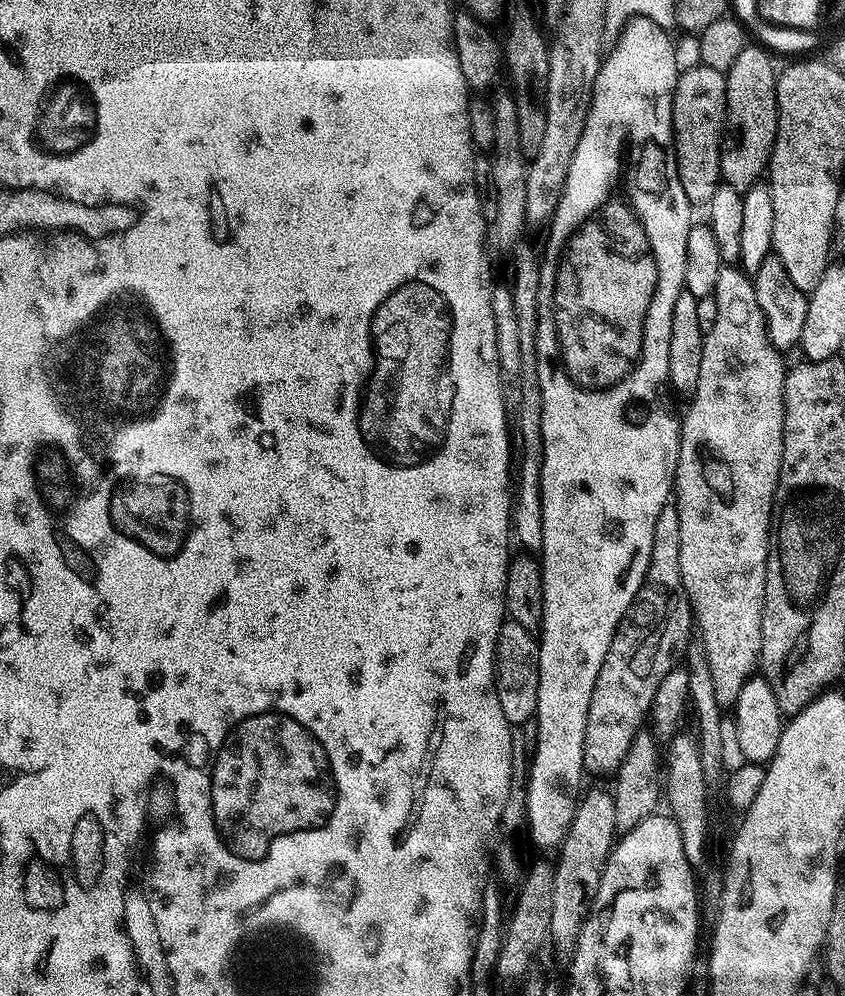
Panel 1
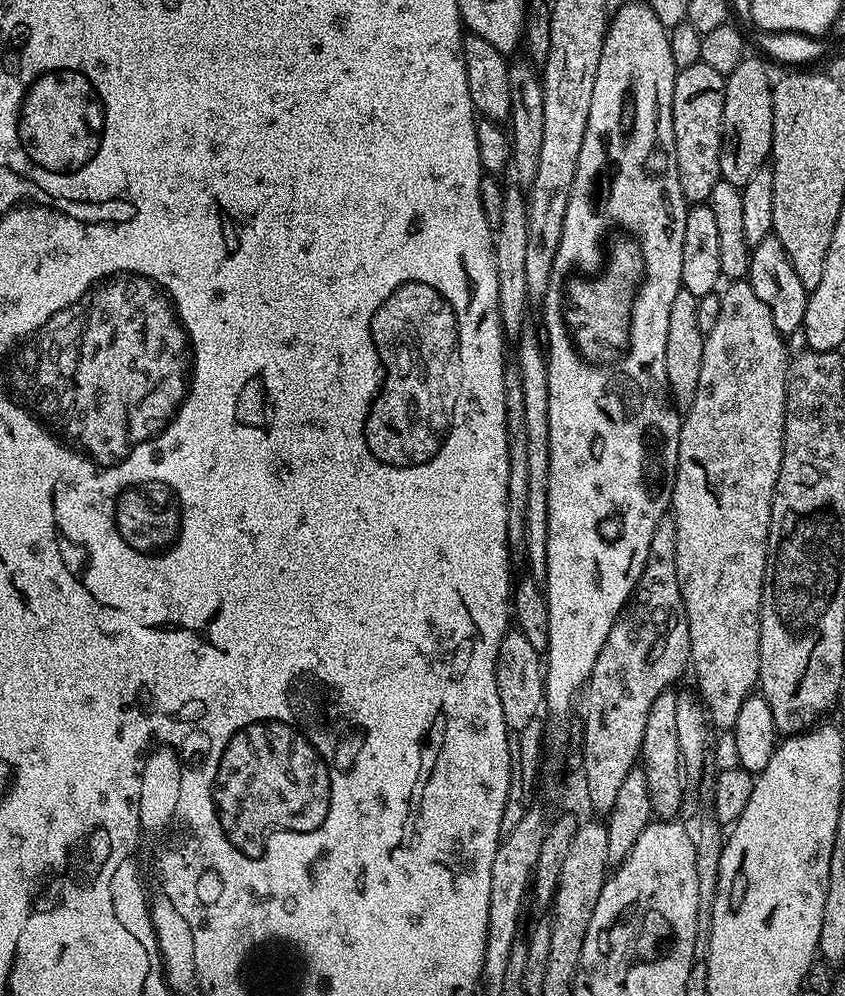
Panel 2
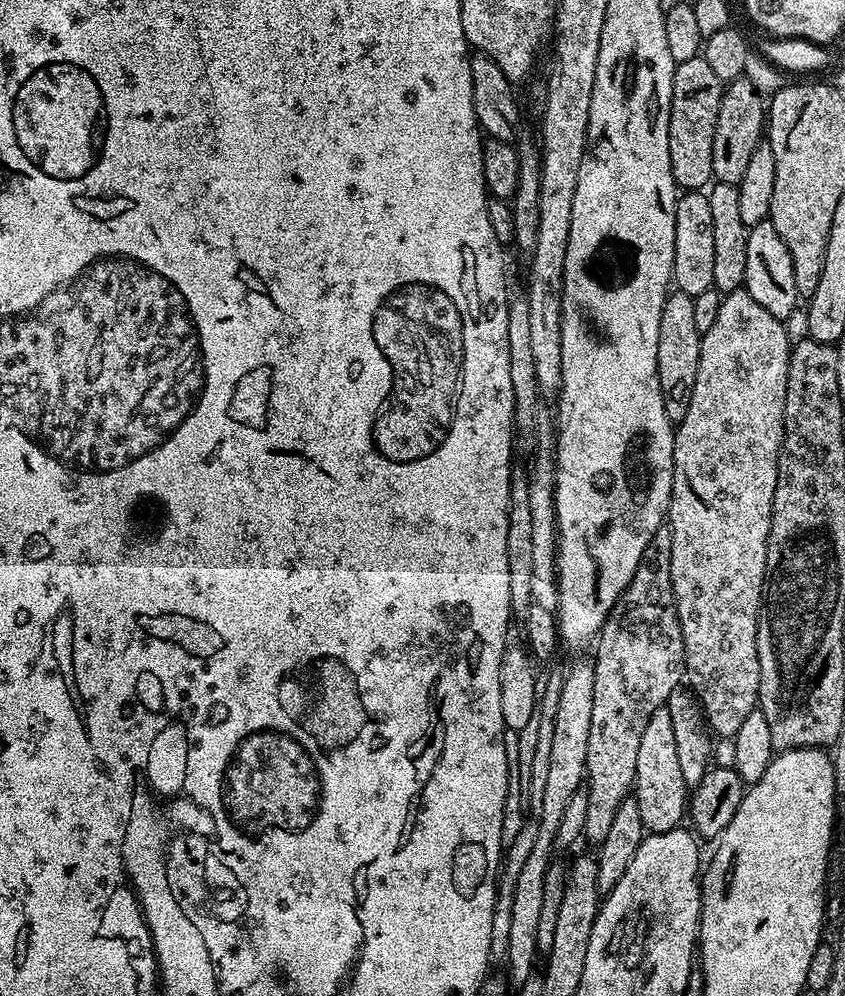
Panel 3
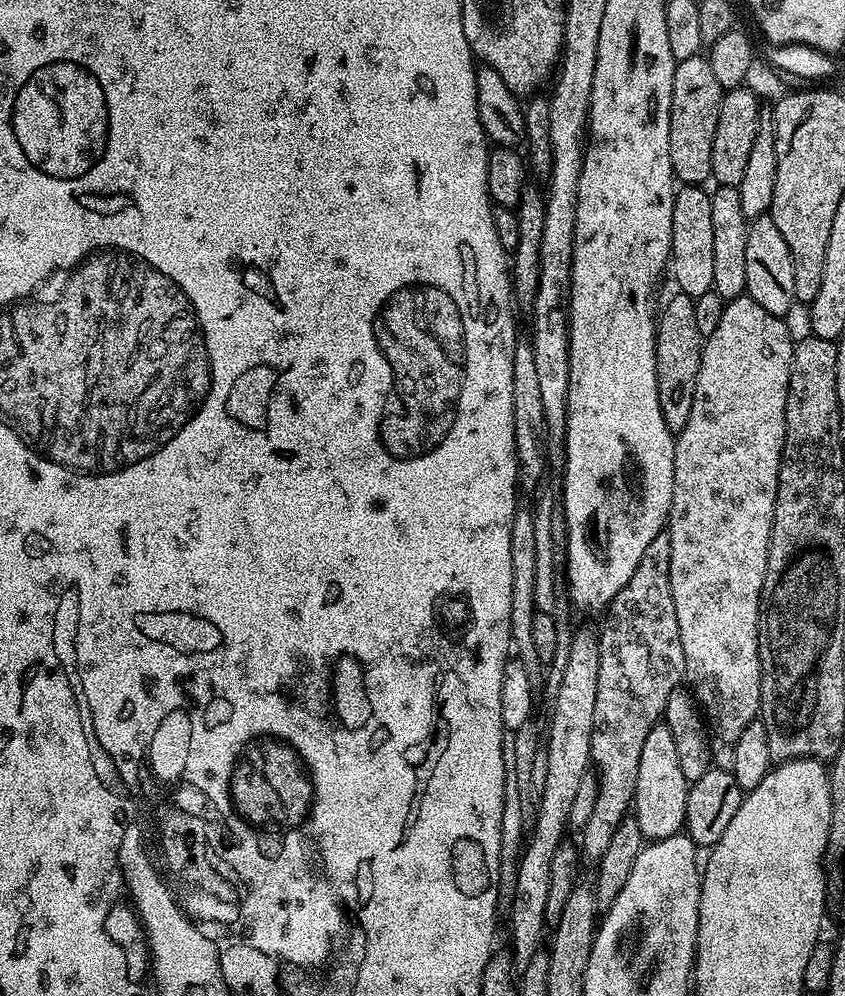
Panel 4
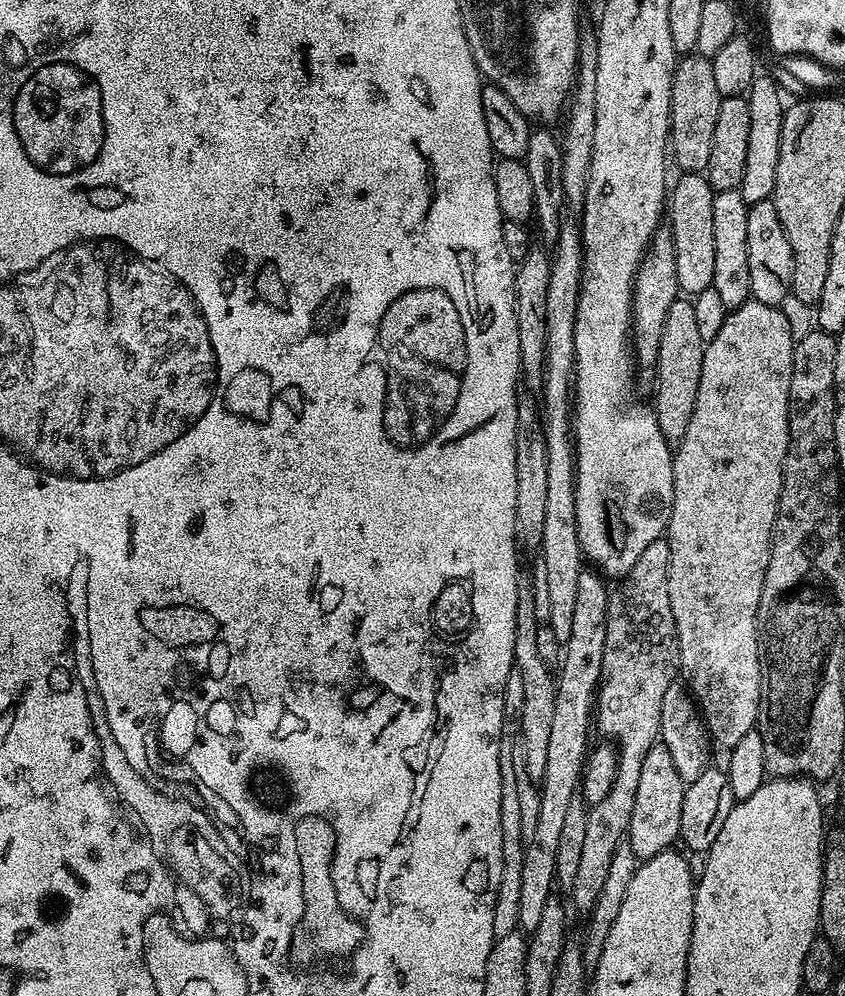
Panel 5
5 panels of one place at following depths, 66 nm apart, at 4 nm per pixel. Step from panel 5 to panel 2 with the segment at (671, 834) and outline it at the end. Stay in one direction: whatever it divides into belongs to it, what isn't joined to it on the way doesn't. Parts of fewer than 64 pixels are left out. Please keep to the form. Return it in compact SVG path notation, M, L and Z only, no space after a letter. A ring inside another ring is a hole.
M669 690L654 698L650 714L646 718L646 734L642 734L642 750L639 763L646 774L646 786L650 790L650 806L661 820L670 820L680 815L685 791L677 735L676 692Z

